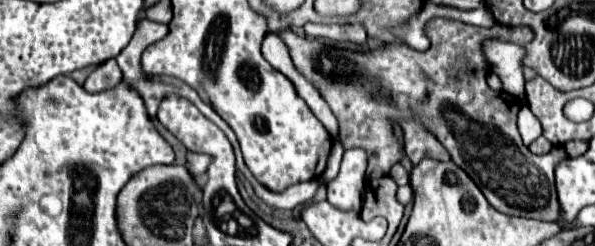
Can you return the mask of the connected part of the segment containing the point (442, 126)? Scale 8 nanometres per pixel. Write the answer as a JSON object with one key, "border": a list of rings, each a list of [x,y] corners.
{"border":[[[433,19],[429,21],[427,35],[431,39],[429,51],[421,53],[411,47],[399,47],[399,45],[385,45],[383,49],[369,51],[369,53],[355,53],[335,47],[321,45],[319,39],[311,37],[299,37],[293,31],[285,31],[281,39],[287,43],[291,59],[295,67],[319,89],[323,99],[329,103],[331,111],[339,119],[339,139],[345,149],[361,147],[369,155],[369,169],[367,179],[389,175],[389,169],[403,159],[401,147],[397,143],[397,137],[393,135],[391,123],[401,119],[401,113],[421,113],[419,117],[423,123],[437,135],[437,139],[445,145],[445,149],[451,153],[453,161],[467,171],[467,175],[477,183],[477,187],[483,191],[487,201],[501,213],[513,215],[513,217],[527,217],[527,219],[539,219],[539,221],[557,221],[561,217],[559,203],[557,203],[557,191],[555,191],[555,167],[559,161],[567,159],[567,153],[563,147],[553,147],[545,155],[531,153],[519,135],[517,129],[517,113],[521,109],[521,101],[509,93],[497,93],[489,89],[487,75],[491,71],[491,65],[483,53],[483,43],[487,39],[499,39],[499,41],[511,41],[517,45],[525,45],[533,41],[533,31],[525,25],[521,27],[505,27],[501,23],[495,23],[493,27],[475,27],[465,25],[461,21],[449,21],[449,19]]]}

